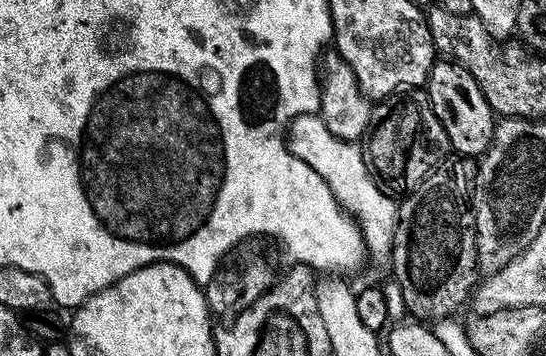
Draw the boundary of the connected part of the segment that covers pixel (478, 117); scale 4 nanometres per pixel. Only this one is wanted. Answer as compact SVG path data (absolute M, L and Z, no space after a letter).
M435 60L430 79L424 86L424 93L427 93L425 96L430 110L444 127L449 148L454 148L462 157L481 158L494 140L496 114L484 99L472 75L452 60Z

